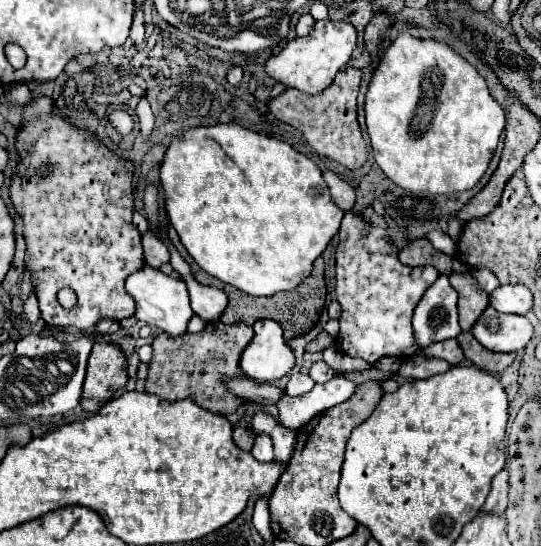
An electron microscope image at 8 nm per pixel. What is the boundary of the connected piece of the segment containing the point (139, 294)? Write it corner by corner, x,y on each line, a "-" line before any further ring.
144,264
140,270
136,270
134,274
128,276
126,290
136,302
136,314
134,316
140,322
146,322
148,326
156,326
156,328
168,332
170,336
186,334
188,320
192,318
194,312
190,308
190,298
188,298
188,290
186,290
184,280
166,276
158,268
152,268
152,266

